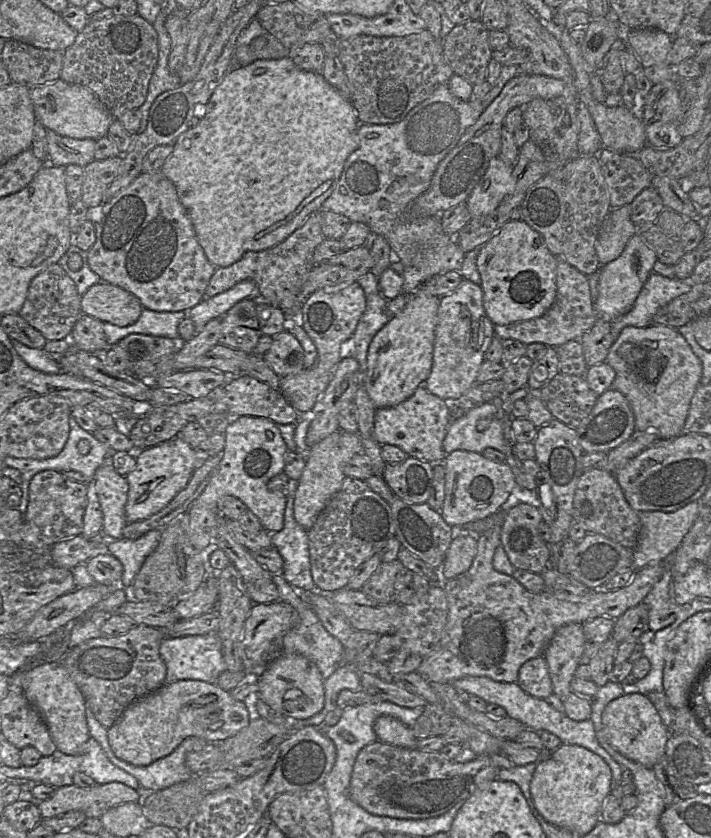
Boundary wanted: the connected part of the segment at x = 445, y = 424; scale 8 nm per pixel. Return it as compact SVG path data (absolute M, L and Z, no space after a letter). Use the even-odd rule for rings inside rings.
M425 381L418 386L413 395L398 405L376 409L374 438L380 445L397 446L409 457L430 463L446 458L443 440L452 420L445 400L430 393L424 385Z

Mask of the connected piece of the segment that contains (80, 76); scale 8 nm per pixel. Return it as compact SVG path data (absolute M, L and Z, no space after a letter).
M138 14L132 16L112 15L100 20L89 21L86 27L77 33L73 44L64 51L60 79L91 90L117 119L125 111L139 108L145 102L158 56L158 34L153 24Z

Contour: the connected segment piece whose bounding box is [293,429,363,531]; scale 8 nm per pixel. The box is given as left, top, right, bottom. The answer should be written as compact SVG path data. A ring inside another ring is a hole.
M338 430L309 448L309 455L295 493L293 514L296 522L308 531L330 499L341 489L344 466L356 454L363 453L362 439L358 433Z

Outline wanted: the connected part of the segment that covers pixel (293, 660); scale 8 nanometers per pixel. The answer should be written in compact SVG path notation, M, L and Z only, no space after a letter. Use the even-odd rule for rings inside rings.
M285 654L274 660L257 678L257 696L287 719L307 719L324 706L324 679L314 662L299 654Z

